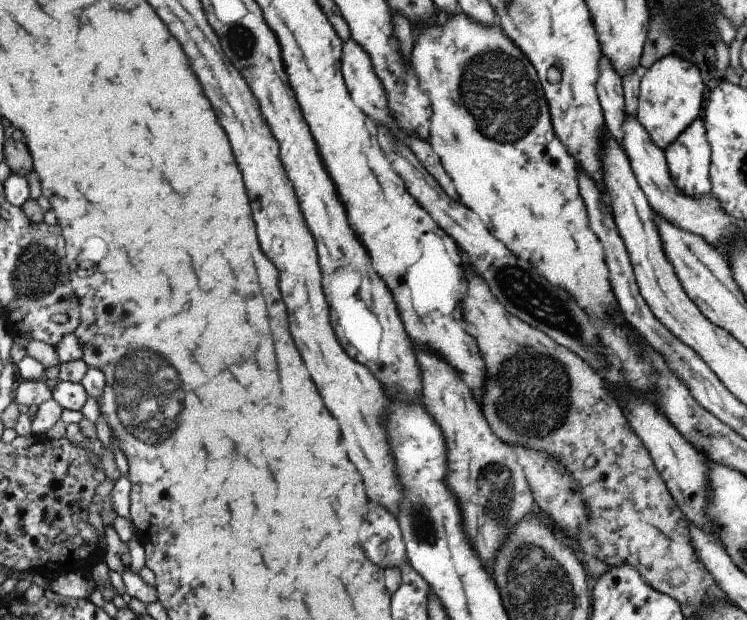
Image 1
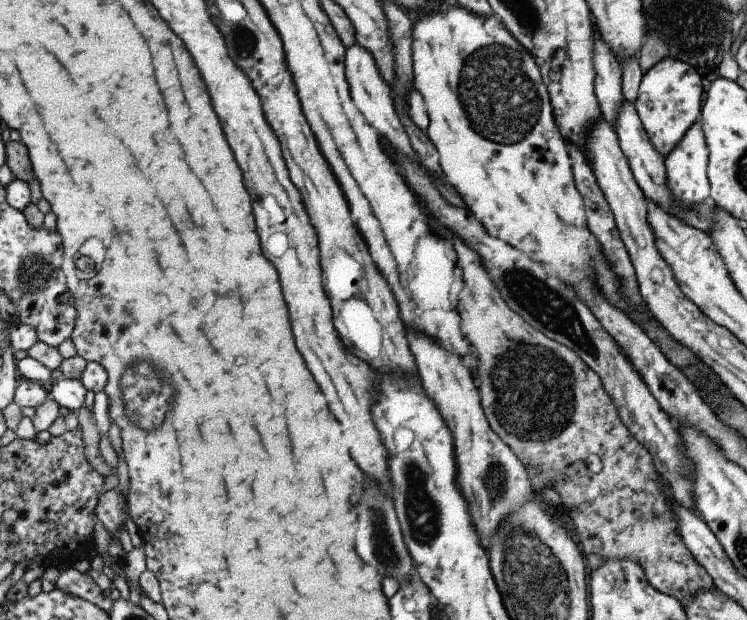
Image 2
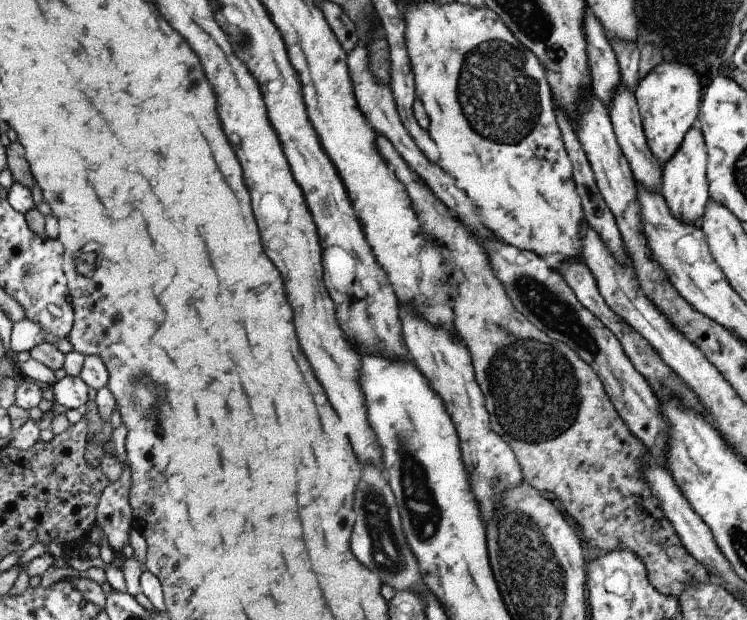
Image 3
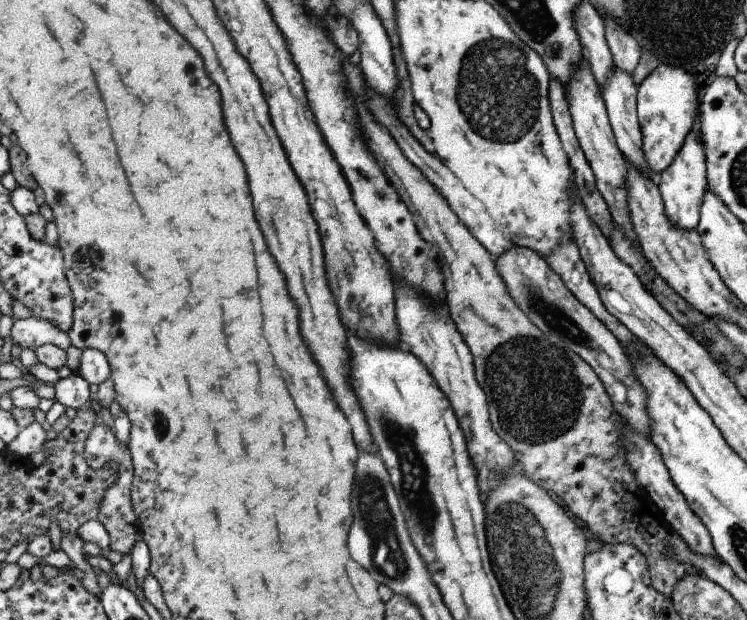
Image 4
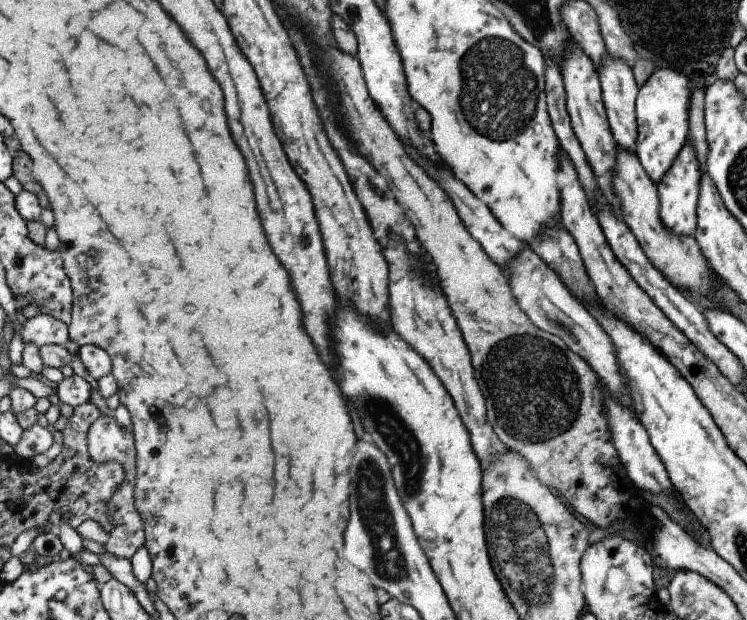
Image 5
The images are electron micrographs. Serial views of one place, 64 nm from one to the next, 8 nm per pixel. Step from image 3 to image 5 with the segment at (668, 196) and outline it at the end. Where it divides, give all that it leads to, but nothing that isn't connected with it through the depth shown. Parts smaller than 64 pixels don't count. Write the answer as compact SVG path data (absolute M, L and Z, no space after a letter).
M685 142L683 148L679 150L679 156L673 160L671 168L657 182L659 218L663 220L663 226L671 234L675 234L675 236L689 236L689 238L695 236L695 230L697 230L697 202L699 202L701 178L703 178L703 170L699 166L699 158L697 158L691 142Z

